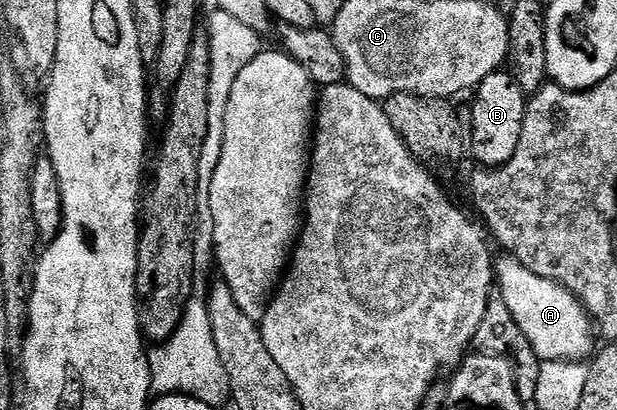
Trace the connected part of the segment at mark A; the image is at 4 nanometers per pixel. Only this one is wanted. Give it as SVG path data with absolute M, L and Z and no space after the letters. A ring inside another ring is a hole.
M507 255L495 258L494 281L506 307L510 307L510 315L514 315L514 324L530 339L530 347L534 347L541 361L584 363L593 356L598 342L594 322L584 310L584 304L570 290L556 281L534 275L534 271L522 267L518 259Z

